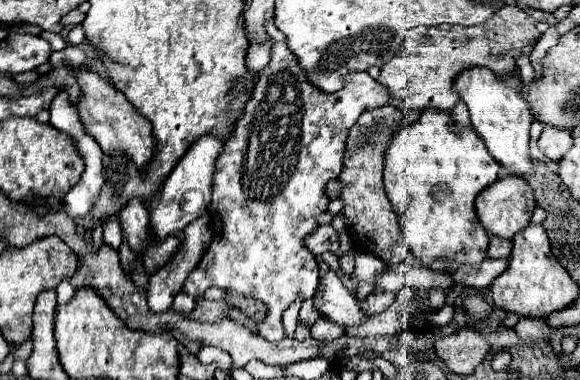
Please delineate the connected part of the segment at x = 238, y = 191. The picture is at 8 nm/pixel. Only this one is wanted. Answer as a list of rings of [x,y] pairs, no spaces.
[[[272,19],[266,23],[266,31],[274,41],[272,59],[264,71],[258,73],[244,115],[236,123],[230,139],[224,143],[222,155],[218,157],[210,203],[214,239],[198,267],[184,281],[182,291],[198,295],[216,285],[238,297],[262,301],[266,309],[256,317],[258,335],[266,341],[282,341],[286,337],[282,325],[284,311],[298,295],[302,295],[302,299],[314,297],[318,287],[320,277],[316,257],[302,245],[302,241],[318,229],[316,217],[328,209],[330,199],[326,195],[326,185],[330,179],[338,179],[342,171],[348,133],[364,111],[386,105],[390,93],[368,73],[354,73],[346,75],[346,87],[338,91],[338,95],[322,95],[320,91],[314,91],[314,87],[306,83],[306,75],[298,71],[298,63],[294,63],[294,55],[286,47],[286,37],[276,29]]]

